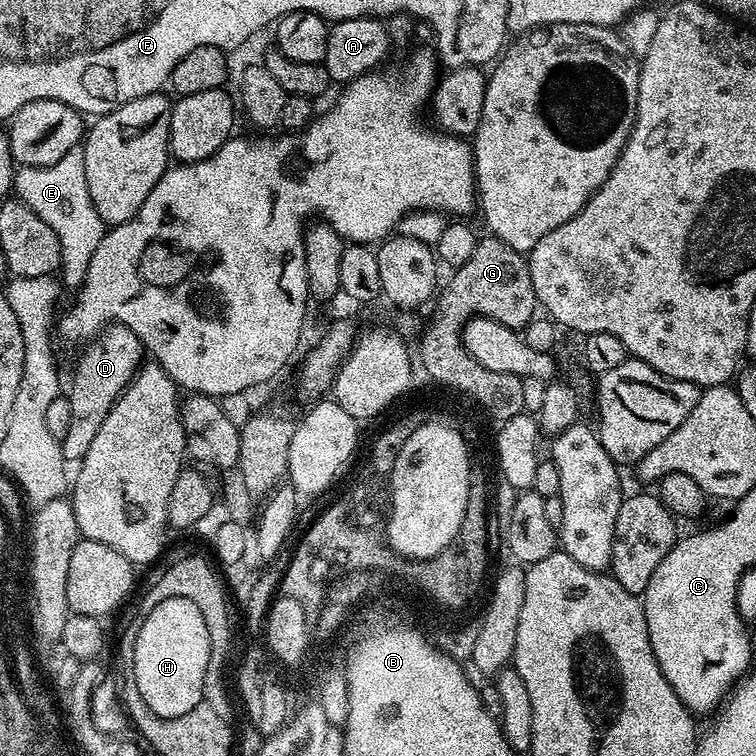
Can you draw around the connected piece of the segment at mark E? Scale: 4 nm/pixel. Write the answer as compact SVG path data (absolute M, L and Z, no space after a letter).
M77 146L66 154L66 158L58 158L58 162L45 168L21 167L14 176L14 192L22 203L38 214L38 218L45 220L54 234L58 234L59 271L64 272L63 283L67 287L69 284L72 290L79 289L86 278L90 258L94 258L94 250L98 250L98 242L102 242L106 231L104 220L98 210L94 210L94 202L90 202L90 190L86 190L83 147Z

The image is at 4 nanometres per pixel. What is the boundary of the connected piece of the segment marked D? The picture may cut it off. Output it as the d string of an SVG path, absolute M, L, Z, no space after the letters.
M115 322L109 323L81 352L84 353L76 364L72 389L67 389L66 392L70 406L68 432L60 441L60 449L68 462L83 460L86 450L90 450L90 445L94 442L94 434L98 434L98 426L102 426L116 399L132 383L146 356L146 349L134 334L134 330Z

